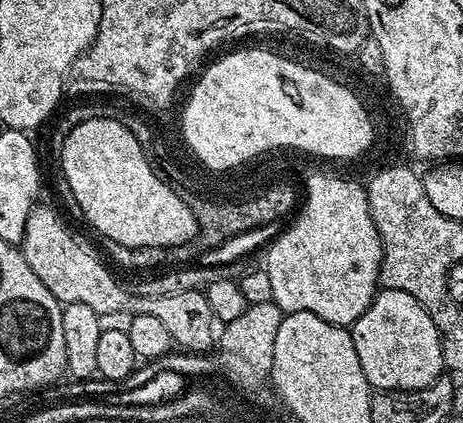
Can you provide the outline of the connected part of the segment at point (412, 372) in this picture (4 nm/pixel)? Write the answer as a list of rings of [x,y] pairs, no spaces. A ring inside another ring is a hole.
[[[381,288],[370,307],[366,307],[364,314],[351,325],[350,332],[354,339],[354,351],[358,351],[358,363],[362,363],[362,371],[373,390],[430,389],[445,372],[442,359],[444,348],[438,327],[434,327],[434,319],[430,319],[422,303],[418,303],[414,295],[406,295],[406,291]]]

